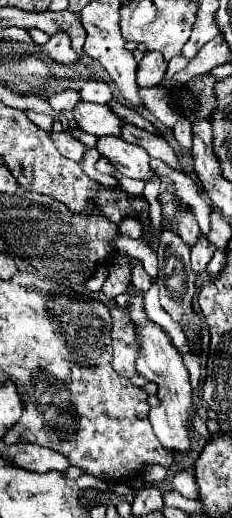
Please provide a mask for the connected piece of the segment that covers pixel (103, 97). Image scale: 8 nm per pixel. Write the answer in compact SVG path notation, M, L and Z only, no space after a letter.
M90 79L80 89L80 97L82 97L82 101L90 101L90 103L108 103L112 99L112 91L106 85L106 81Z

